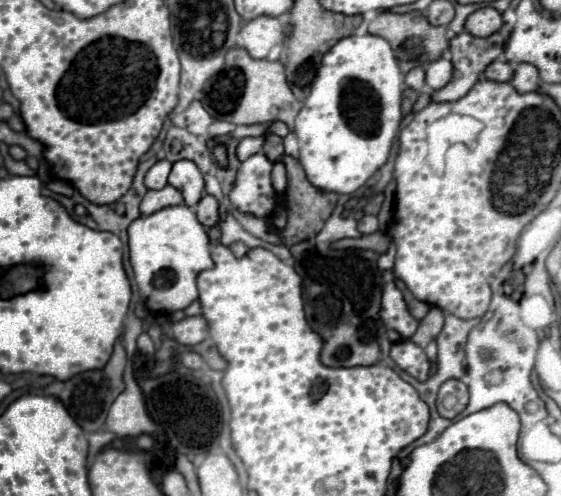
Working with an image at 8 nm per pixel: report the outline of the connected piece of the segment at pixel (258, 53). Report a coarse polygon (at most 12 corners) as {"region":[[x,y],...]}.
{"region":[[258,16],[242,26],[252,58],[266,58],[284,40],[278,18]]}

